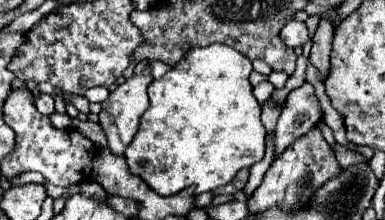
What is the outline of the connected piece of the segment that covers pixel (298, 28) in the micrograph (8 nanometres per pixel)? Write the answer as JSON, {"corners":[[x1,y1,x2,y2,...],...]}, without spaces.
{"corners":[[290,20,290,22,282,28,280,38,282,38,282,42,284,42,286,46,296,48,296,46,304,46,304,44,308,42,310,32,308,32,308,28,306,28,306,24,304,24,304,22]]}

